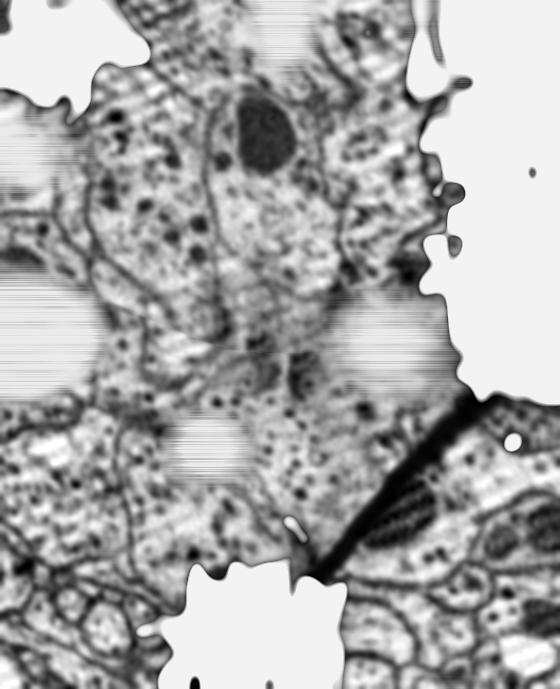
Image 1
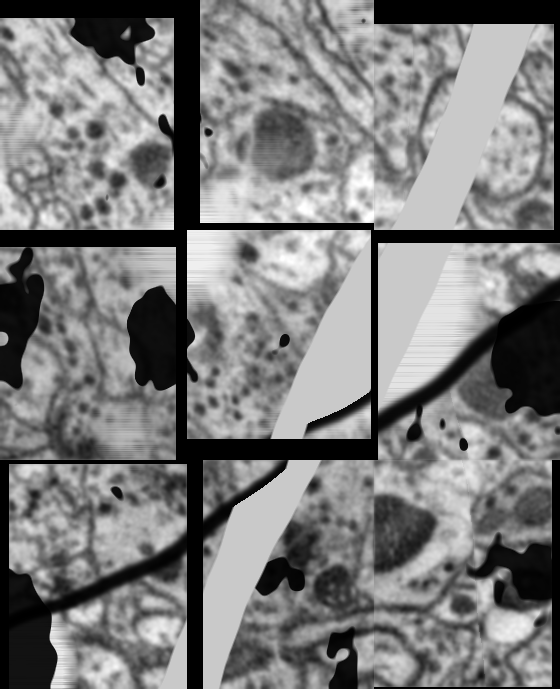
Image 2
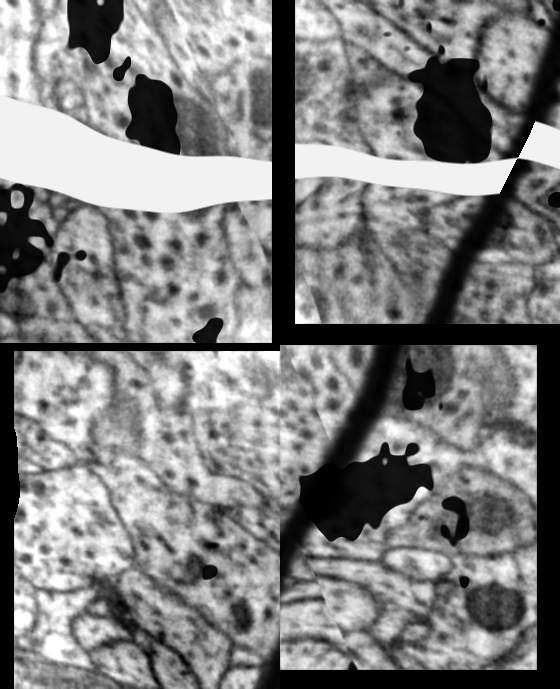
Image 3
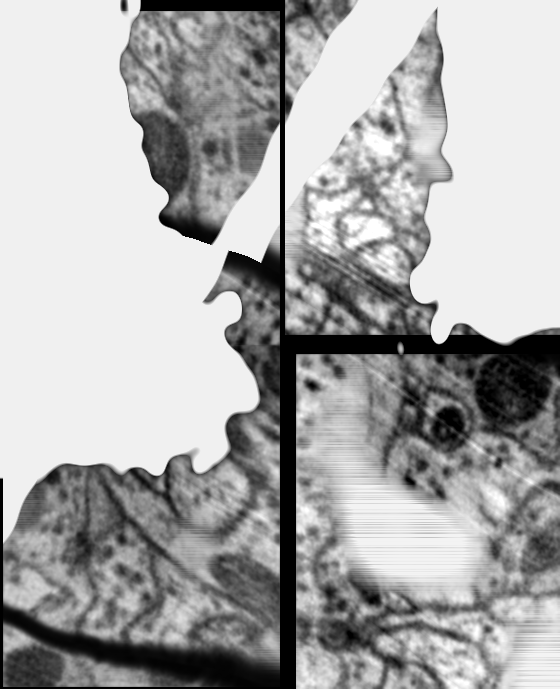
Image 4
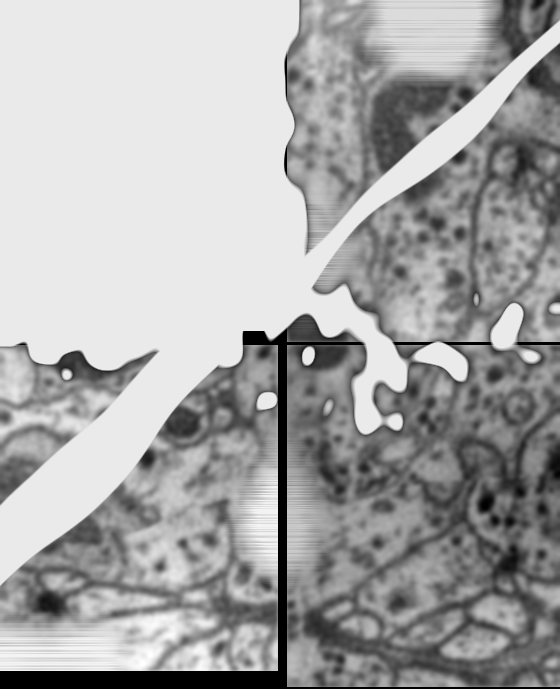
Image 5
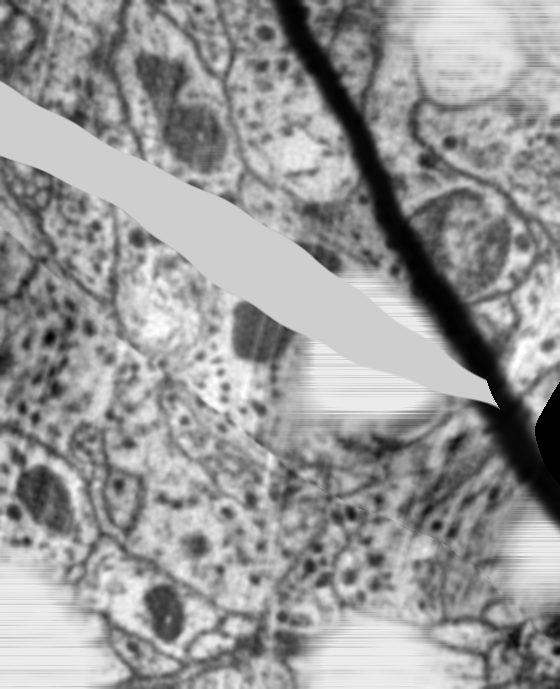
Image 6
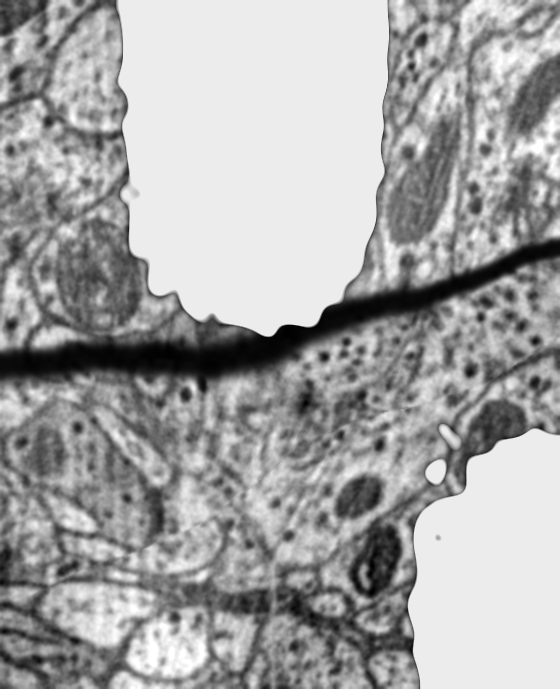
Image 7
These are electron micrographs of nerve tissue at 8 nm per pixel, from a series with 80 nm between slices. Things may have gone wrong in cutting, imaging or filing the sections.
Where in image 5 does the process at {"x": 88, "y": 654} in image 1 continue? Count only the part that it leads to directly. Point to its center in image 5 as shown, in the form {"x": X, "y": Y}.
{"x": 551, "y": 597}

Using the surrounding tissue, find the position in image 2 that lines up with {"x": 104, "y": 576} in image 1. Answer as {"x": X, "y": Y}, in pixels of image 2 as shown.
{"x": 55, "y": 582}

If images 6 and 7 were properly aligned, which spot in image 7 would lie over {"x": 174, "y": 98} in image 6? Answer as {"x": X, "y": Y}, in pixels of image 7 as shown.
{"x": 432, "y": 149}

